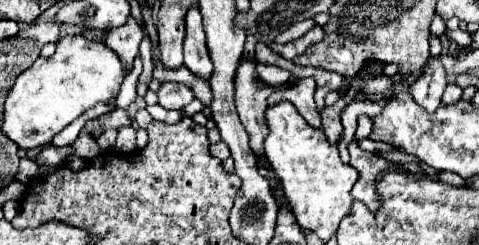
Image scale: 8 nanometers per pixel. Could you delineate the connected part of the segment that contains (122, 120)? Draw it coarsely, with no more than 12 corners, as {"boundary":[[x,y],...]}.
{"boundary":[[117,108],[101,120],[87,122],[89,132],[95,126],[123,128],[131,126],[125,108]]}

